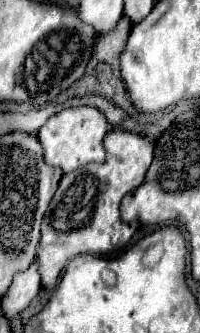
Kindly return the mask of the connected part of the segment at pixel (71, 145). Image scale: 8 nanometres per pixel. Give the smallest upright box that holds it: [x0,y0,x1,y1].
[37,106,111,172]

